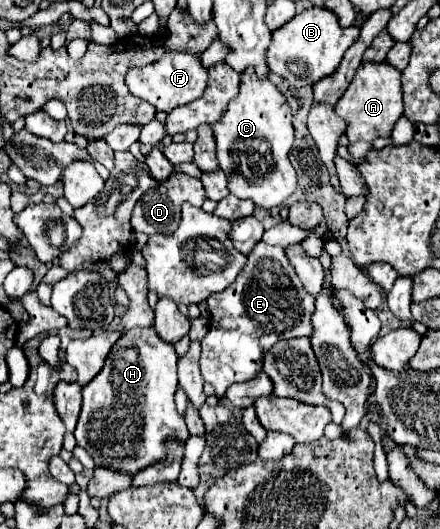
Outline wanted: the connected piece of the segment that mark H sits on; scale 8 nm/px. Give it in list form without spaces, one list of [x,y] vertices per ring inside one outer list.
[[[152,326],[132,328],[122,334],[120,340],[112,346],[112,352],[108,354],[100,374],[82,390],[84,402],[74,432],[78,446],[82,446],[94,458],[96,466],[112,468],[114,472],[128,472],[130,476],[134,476],[136,472],[156,464],[156,460],[164,460],[164,444],[168,444],[168,440],[180,440],[180,444],[188,442],[190,432],[174,404],[174,392],[178,388],[176,362],[178,354],[174,350],[174,344],[160,340]]]

